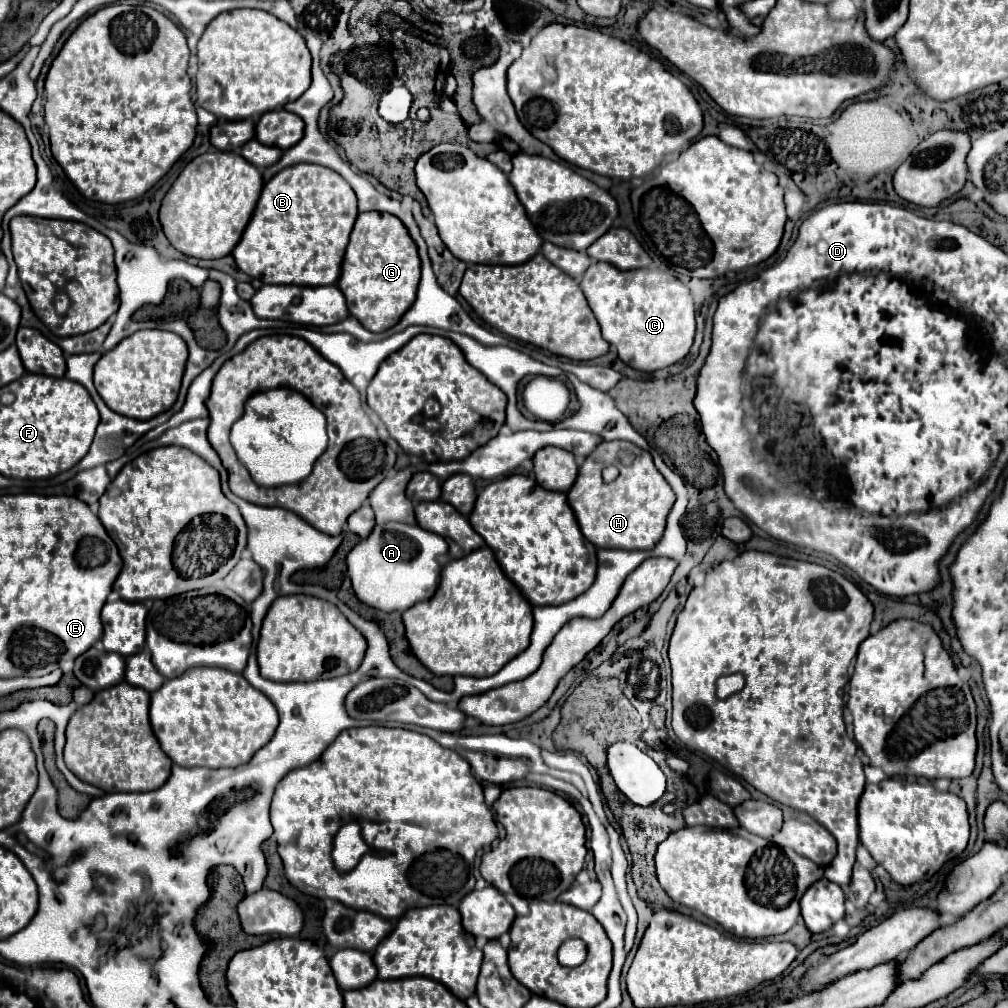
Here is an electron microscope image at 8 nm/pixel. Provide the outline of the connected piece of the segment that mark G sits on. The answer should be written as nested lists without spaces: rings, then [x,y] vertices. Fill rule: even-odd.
[[[362,212],[350,234],[338,288],[346,298],[348,310],[370,332],[392,328],[416,298],[420,280],[420,260],[404,224],[384,212]]]

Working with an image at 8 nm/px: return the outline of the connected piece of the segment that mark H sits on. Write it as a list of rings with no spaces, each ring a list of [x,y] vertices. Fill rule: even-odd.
[[[602,440],[584,460],[584,464],[580,466],[578,470],[578,478],[574,482],[574,486],[570,488],[568,492],[568,504],[572,506],[574,514],[576,514],[576,520],[580,524],[580,530],[582,534],[596,546],[596,548],[626,548],[626,550],[650,550],[652,546],[656,546],[656,542],[662,538],[664,534],[664,528],[666,528],[666,516],[674,504],[674,492],[672,488],[668,486],[668,482],[664,480],[664,476],[656,470],[654,462],[652,462],[652,456],[638,448],[636,444],[632,442],[626,442],[626,440],[612,440],[612,442],[606,442]],[[618,450],[630,450],[634,454],[634,460],[632,464],[622,464],[618,462]],[[614,464],[620,474],[614,482],[606,484],[602,480],[602,470],[606,466]]]

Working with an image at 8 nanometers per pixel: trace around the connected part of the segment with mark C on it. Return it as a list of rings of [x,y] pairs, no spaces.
[[[590,264],[584,272],[584,278],[580,282],[580,288],[598,320],[602,324],[602,336],[608,340],[616,350],[618,358],[626,362],[628,366],[642,370],[642,372],[654,372],[658,368],[666,368],[678,360],[682,360],[694,342],[694,300],[690,296],[690,290],[672,274],[658,270],[658,268],[640,268],[630,272],[620,272],[612,264]]]

